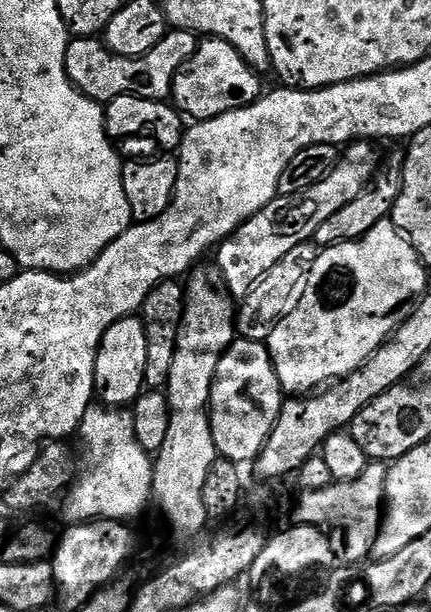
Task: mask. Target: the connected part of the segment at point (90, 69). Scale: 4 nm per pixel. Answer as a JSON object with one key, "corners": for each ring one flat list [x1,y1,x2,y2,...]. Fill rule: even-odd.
{"corners":[[171,30,168,31,165,38,161,38,161,42,157,42,157,46,153,46,153,50,149,50,149,54,144,56,118,56,107,49,107,45,102,39,80,36,68,43,67,53,65,54,65,70,71,81,77,86,77,90,81,90,81,94,98,100,104,106,110,104,113,98,121,98,122,96,140,96,150,100,166,101,173,90,177,70,181,70,181,66,185,66,185,62,189,62,189,58,193,58,199,41,200,37,196,33]]}

